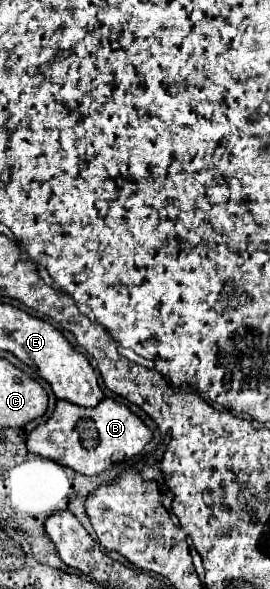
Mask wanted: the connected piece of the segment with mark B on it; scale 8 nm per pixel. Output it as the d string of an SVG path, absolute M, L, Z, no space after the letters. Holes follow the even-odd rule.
M103 399L97 407L79 407L69 401L57 401L51 419L31 431L27 449L33 455L49 457L55 463L65 465L77 473L97 475L139 455L151 439L153 435L147 425L135 413L131 413L127 405L115 399ZM55 433L61 435L61 441L53 439Z

